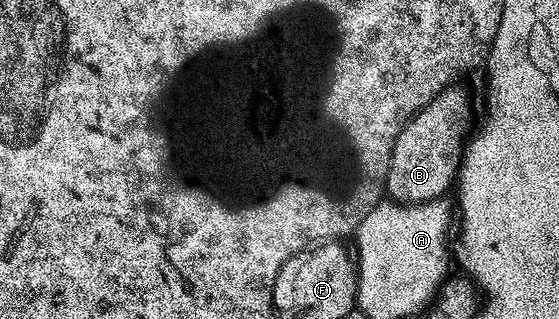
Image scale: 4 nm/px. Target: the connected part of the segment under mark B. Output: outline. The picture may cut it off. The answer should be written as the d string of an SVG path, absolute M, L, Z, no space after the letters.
M448 91L437 97L404 124L402 144L393 153L388 168L386 193L393 202L421 205L424 201L443 198L443 193L447 189L449 192L453 186L458 173L456 160L462 149L462 140L460 141L460 129L456 126L456 109L452 106L459 103L460 97L452 92Z

